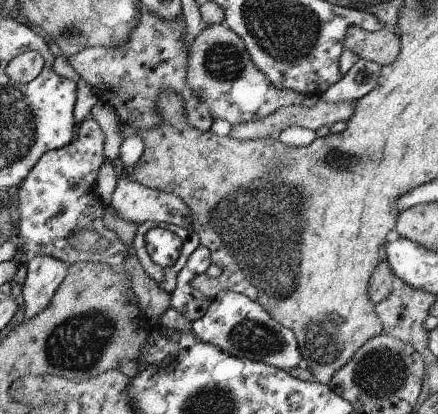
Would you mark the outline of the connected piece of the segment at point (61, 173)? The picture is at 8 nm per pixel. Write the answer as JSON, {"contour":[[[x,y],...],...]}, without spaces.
{"contour":[[[85,119],[80,123],[78,134],[74,141],[65,145],[62,149],[50,150],[33,167],[33,171],[23,181],[18,188],[18,206],[17,206],[17,243],[19,246],[19,257],[25,262],[39,255],[51,255],[59,259],[66,265],[74,265],[78,262],[90,262],[108,264],[112,268],[121,268],[131,250],[120,238],[112,232],[110,236],[110,247],[104,251],[92,253],[76,251],[69,246],[69,239],[74,233],[77,233],[87,224],[98,223],[98,218],[103,219],[104,204],[97,193],[97,177],[101,166],[106,158],[103,154],[105,134],[100,126],[93,119]]]}

